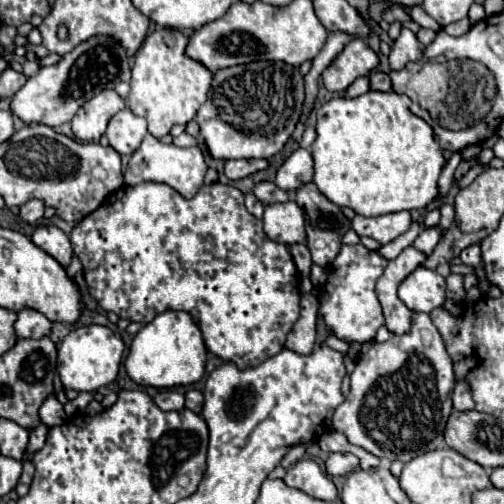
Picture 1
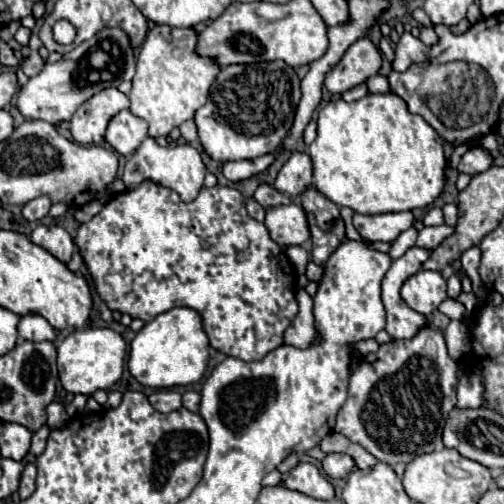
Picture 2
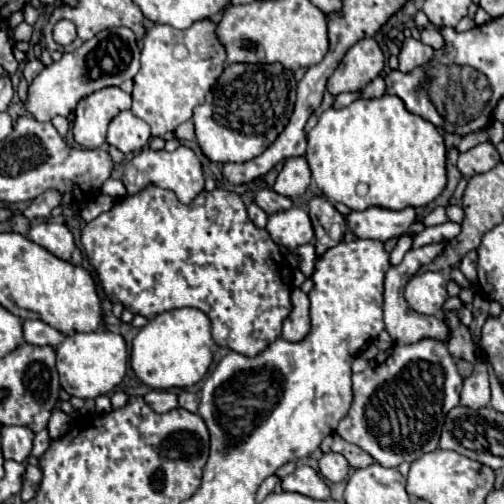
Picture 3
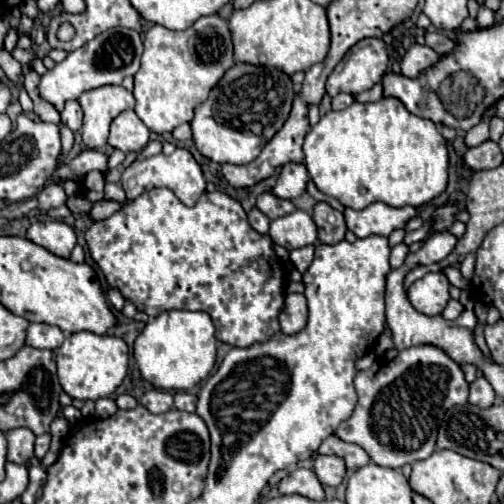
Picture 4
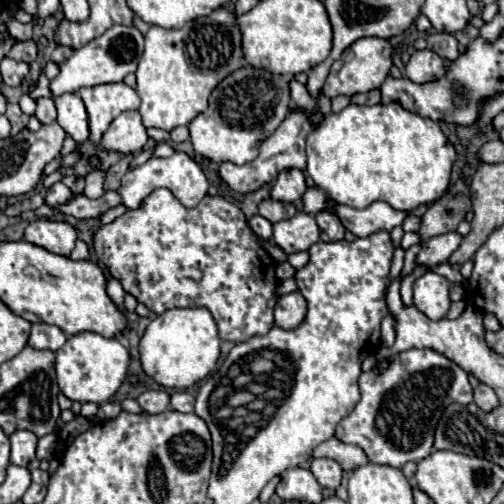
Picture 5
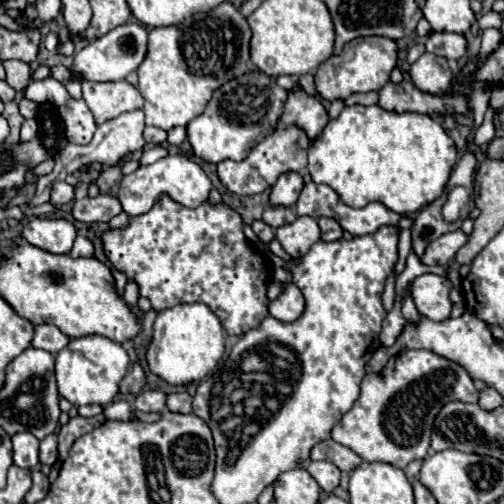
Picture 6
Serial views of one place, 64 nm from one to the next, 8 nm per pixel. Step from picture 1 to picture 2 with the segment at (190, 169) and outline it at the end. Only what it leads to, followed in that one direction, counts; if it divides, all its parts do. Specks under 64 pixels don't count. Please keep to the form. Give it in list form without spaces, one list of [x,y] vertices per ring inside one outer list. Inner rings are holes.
[[[148,136],[140,144],[140,148],[132,154],[132,158],[126,162],[122,182],[126,184],[126,188],[132,190],[140,182],[152,180],[152,182],[156,182],[160,186],[176,190],[184,202],[192,202],[198,196],[198,192],[200,192],[200,188],[204,184],[204,174],[206,174],[206,166],[204,166],[202,156],[200,156],[200,152],[196,148],[192,148],[190,144],[172,146],[172,148],[170,146],[158,146],[154,142],[154,138]]]

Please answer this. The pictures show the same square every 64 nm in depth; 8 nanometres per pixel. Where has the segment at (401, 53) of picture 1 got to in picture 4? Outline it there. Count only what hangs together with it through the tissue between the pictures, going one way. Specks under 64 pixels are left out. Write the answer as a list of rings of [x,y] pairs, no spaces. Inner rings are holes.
[[[414,44],[408,48],[408,52],[402,56],[400,60],[400,68],[404,76],[416,78],[422,70],[426,70],[428,66],[432,66],[438,60],[438,54],[422,44]]]

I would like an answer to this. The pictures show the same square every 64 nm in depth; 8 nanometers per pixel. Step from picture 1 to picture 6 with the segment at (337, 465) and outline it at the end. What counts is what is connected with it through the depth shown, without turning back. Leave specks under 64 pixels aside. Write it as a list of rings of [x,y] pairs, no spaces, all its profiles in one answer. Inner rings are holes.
[[[326,460],[310,462],[308,472],[312,474],[312,478],[318,482],[318,486],[324,492],[334,492],[334,488],[338,488],[338,484],[340,484],[340,470],[332,462],[326,462]]]

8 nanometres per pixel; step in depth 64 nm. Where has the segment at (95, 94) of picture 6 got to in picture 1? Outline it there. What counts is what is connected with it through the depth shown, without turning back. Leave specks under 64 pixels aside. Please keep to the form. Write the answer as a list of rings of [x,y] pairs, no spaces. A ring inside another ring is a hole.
[[[102,90],[88,100],[72,118],[72,132],[82,142],[98,142],[108,120],[124,108],[124,100],[114,90]]]

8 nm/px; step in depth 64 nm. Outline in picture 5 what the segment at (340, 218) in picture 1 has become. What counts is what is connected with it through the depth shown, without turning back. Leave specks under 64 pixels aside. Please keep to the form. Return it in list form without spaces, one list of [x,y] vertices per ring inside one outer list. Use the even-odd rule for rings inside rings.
[[[320,210],[316,214],[316,222],[320,226],[320,240],[324,242],[338,242],[344,238],[344,226],[340,218],[330,210]]]

